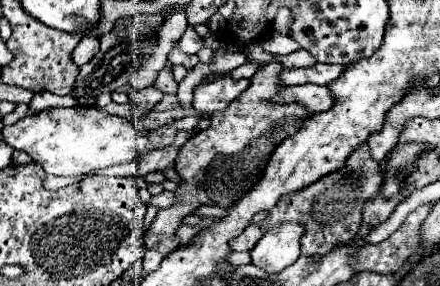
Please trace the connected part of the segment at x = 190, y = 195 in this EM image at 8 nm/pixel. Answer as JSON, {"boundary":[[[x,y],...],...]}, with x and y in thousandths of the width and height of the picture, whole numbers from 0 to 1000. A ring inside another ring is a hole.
{"boundary":[[[607,220],[570,276],[566,311],[539,339],[520,381],[507,395],[480,402],[480,444],[470,458],[452,458],[425,486],[425,500],[407,521],[398,556],[398,591],[411,612],[416,640],[398,668],[402,703],[398,717],[366,731],[343,780],[330,857],[357,871],[370,892],[384,892],[407,864],[407,836],[398,829],[402,794],[411,787],[416,759],[425,759],[452,717],[498,717],[525,724],[534,703],[557,689],[557,661],[575,661],[598,612],[598,584],[611,570],[607,556],[625,528],[625,514],[670,472],[684,437],[702,416],[702,388],[689,367],[657,360],[657,367],[620,367],[611,339],[620,325],[639,325],[634,262],[643,248],[639,220]]]}

